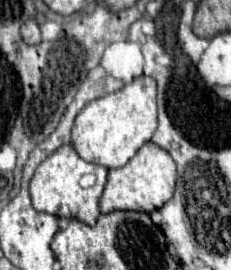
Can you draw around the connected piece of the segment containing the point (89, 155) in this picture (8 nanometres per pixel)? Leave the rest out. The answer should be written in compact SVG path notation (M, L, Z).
M151 77L133 79L123 89L91 101L75 119L73 139L75 151L87 163L107 169L123 167L155 133L157 129L157 83Z

